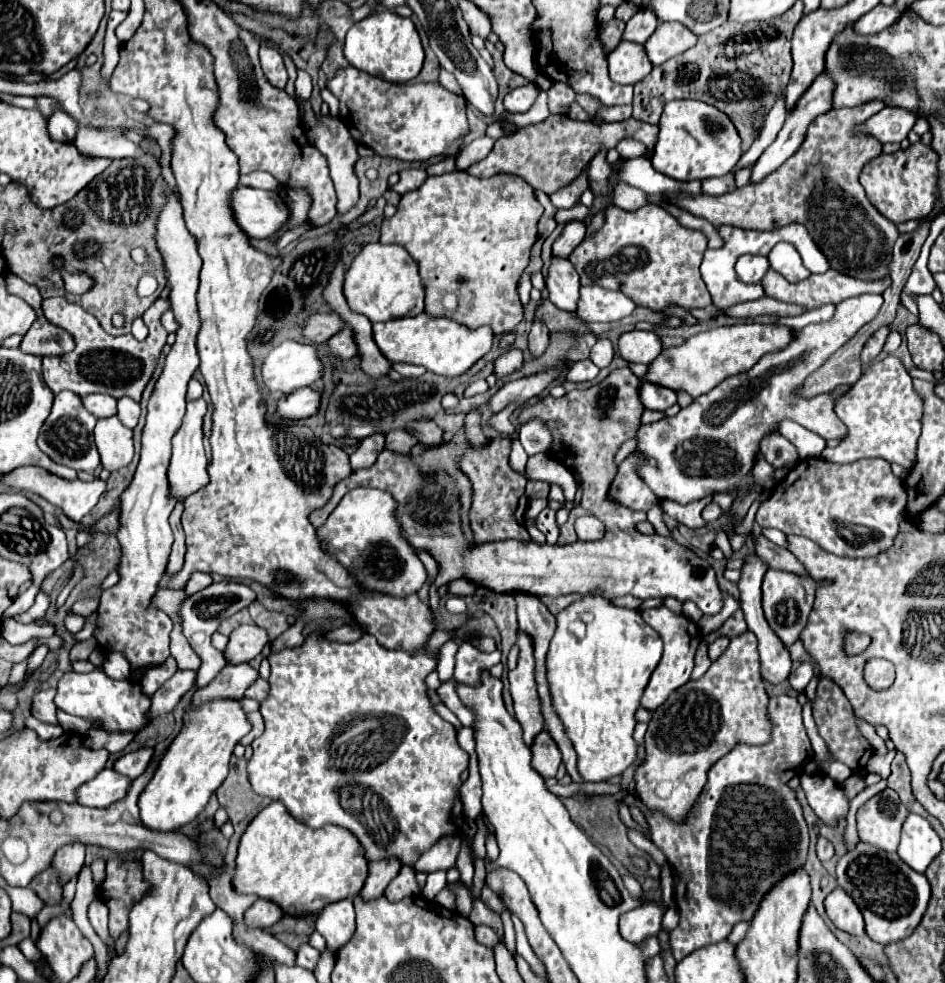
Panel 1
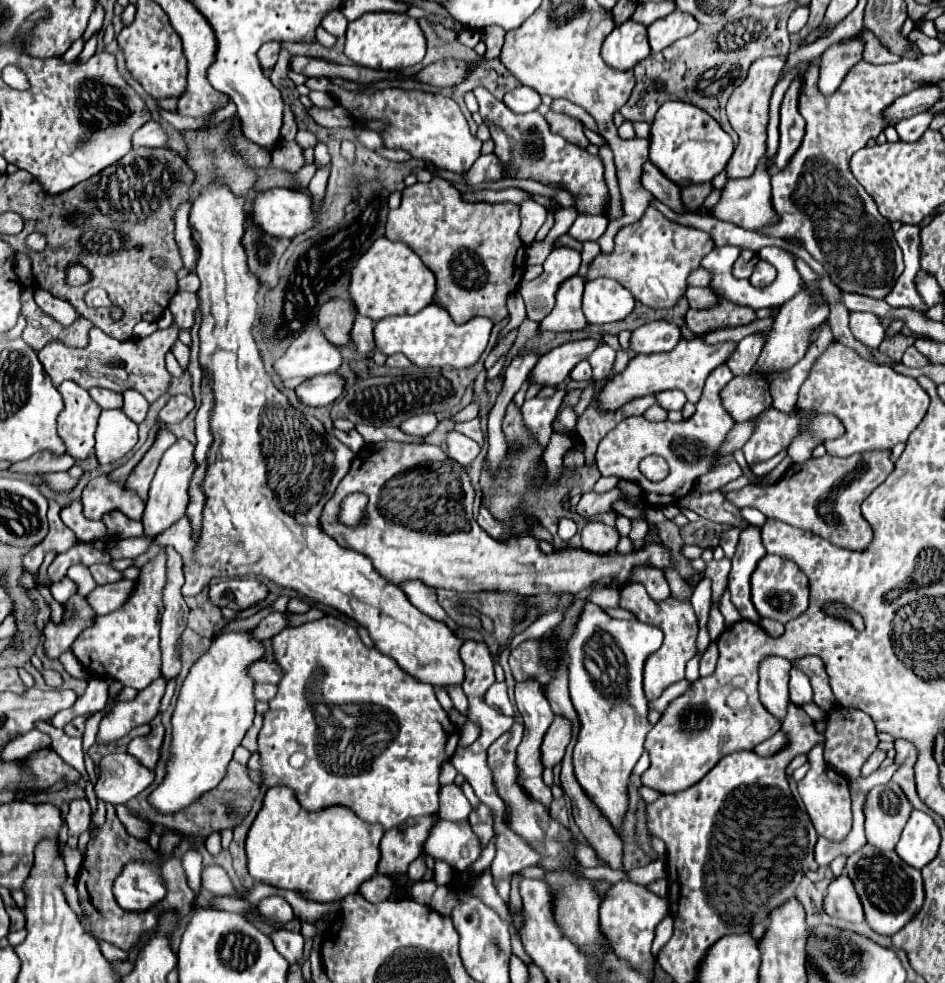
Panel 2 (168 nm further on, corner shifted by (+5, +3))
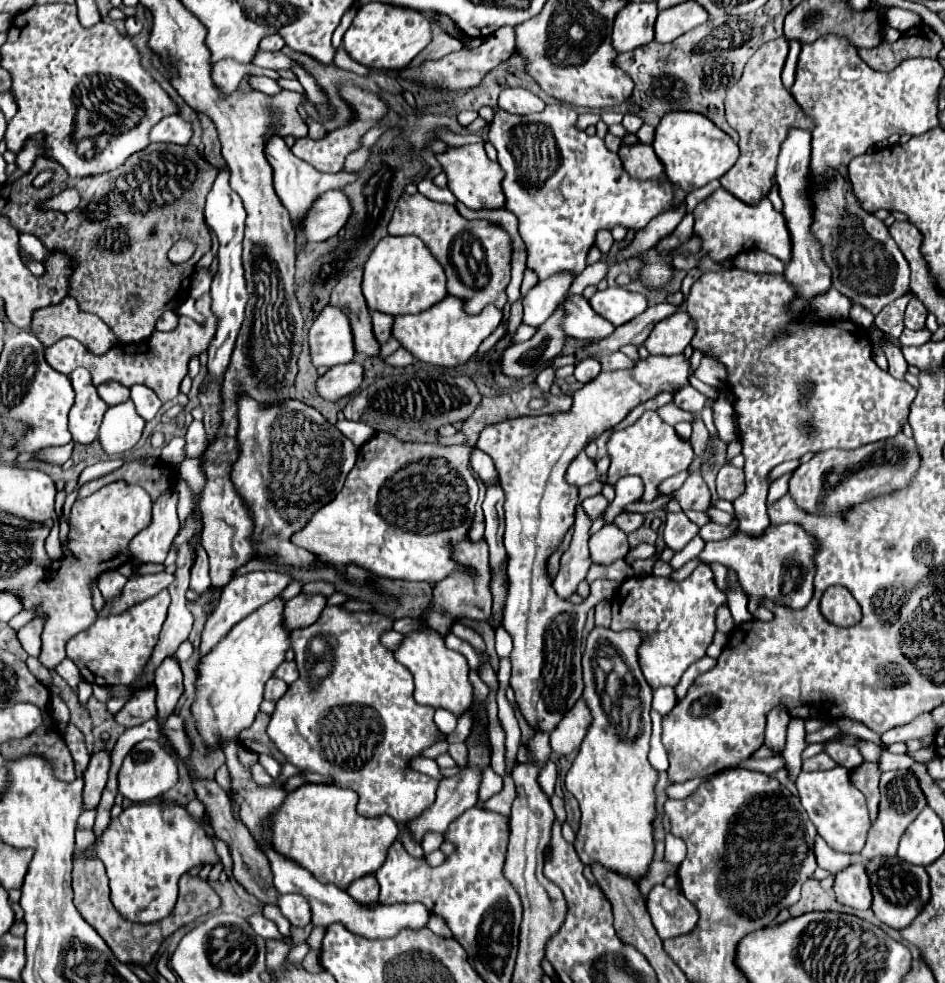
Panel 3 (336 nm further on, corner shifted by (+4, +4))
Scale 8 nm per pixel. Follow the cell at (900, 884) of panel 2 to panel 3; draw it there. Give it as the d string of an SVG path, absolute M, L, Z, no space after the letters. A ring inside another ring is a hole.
M893 855L893 857L873 857L867 861L865 871L869 875L871 893L873 893L873 913L875 917L885 923L891 929L905 929L923 909L923 905L929 901L929 875L925 873L925 867L917 867L907 863L905 859Z

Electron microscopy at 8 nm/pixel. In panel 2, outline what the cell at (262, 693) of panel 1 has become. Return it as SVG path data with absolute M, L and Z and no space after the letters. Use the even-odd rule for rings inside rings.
M256 684L254 694L256 694L256 700L270 702L270 698L276 696L276 690L278 690L278 686L274 686L274 684Z

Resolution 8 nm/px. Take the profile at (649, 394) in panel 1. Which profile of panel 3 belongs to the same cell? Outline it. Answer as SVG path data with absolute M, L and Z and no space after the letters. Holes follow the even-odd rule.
M691 385L679 389L675 395L673 395L673 403L677 407L681 407L683 411L689 411L689 413L697 413L701 411L701 407L707 403L707 399Z

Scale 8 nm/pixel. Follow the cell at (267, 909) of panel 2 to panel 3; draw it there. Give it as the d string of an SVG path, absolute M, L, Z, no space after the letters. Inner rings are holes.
M281 895L277 899L277 907L289 919L293 927L305 927L311 923L311 909L309 903L301 895Z

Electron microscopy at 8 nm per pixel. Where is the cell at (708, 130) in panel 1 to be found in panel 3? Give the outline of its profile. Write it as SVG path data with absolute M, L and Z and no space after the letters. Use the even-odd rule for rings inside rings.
M693 111L665 113L655 129L653 149L665 165L669 181L685 193L691 193L693 189L699 189L713 179L721 179L739 157L737 143L717 125L713 125L713 121L709 121L705 115Z

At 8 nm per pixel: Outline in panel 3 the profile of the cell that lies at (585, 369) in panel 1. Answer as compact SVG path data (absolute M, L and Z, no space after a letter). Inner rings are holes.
M583 359L575 365L575 379L579 383L589 383L599 375L599 371L601 371L601 365L595 359Z

